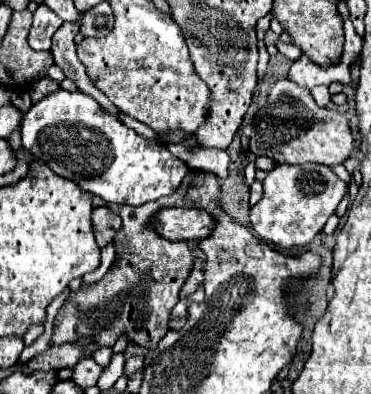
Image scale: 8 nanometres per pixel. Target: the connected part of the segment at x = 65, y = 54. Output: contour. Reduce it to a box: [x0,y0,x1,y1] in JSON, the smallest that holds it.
[52,23,118,115]

